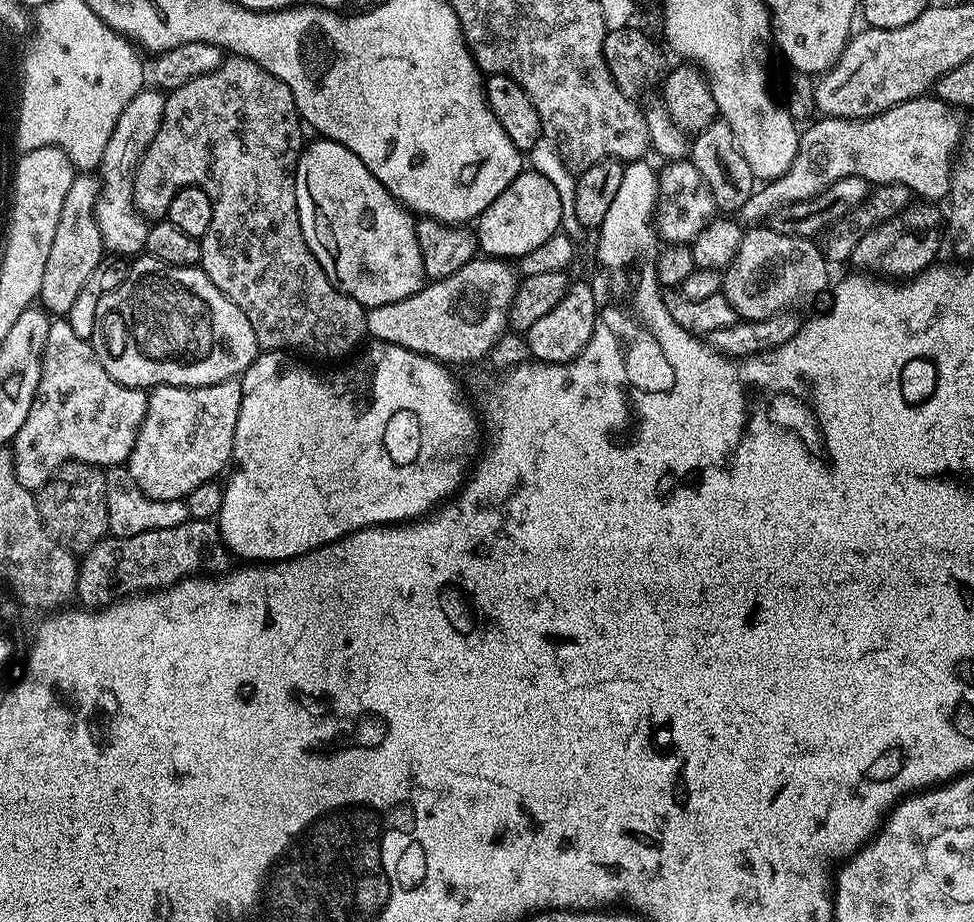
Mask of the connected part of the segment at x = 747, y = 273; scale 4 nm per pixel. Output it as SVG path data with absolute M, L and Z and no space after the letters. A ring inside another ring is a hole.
M752 226L745 231L742 246L738 246L728 267L723 269L722 295L728 299L740 320L765 320L791 309L796 306L792 304L799 300L808 300L811 296L818 295L828 284L828 271L830 265L824 259L821 245L815 239L775 232L770 226Z

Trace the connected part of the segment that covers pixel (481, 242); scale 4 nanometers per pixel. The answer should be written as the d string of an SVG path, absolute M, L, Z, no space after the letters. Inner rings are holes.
M521 170L475 221L476 243L485 257L519 258L553 239L561 231L562 218L562 202L553 183L536 171Z

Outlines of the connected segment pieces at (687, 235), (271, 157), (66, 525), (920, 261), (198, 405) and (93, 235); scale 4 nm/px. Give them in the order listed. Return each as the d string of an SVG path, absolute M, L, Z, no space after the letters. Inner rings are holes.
M691 159L669 160L663 166L665 168L658 172L655 232L661 241L669 244L691 245L692 239L717 215L716 203L702 174L698 174L698 166L694 166Z
M233 55L231 58L225 59L216 72L202 77L194 77L186 85L178 86L177 89L169 91L165 95L164 113L162 122L158 126L158 134L154 134L154 142L150 142L150 146L144 151L144 157L140 159L140 165L136 168L134 206L141 216L148 212L148 188L156 188L156 192L160 192L160 204L164 204L164 196L174 198L172 188L176 188L176 184L181 184L183 188L195 186L206 190L212 203L214 218L210 222L210 230L206 230L206 234L199 237L201 258L198 264L204 269L210 282L214 282L214 286L218 286L218 290L222 294L226 294L226 298L230 298L230 302L234 302L234 306L238 306L238 310L242 310L242 314L246 314L246 319L250 321L250 327L254 329L257 345L264 350L283 350L289 354L305 352L308 356L325 356L328 360L341 359L340 361L343 361L345 359L343 356L347 352L355 353L361 347L360 339L365 339L368 318L363 304L360 304L347 292L341 292L333 284L331 278L326 274L326 270L322 270L318 258L314 258L314 254L302 234L298 202L296 201L296 167L306 143L299 129L300 123L300 111L296 108L294 94L290 94L290 86L286 86L286 82L282 82L274 74L268 73L254 61Z
M69 462L59 473L45 482L36 496L36 505L45 528L56 537L58 543L67 547L73 554L83 554L91 550L95 544L109 535L106 518L106 482L104 472L95 464L77 464Z
M913 202L899 212L897 216L891 216L889 220L883 220L882 223L875 225L870 231L864 233L864 237L854 246L852 251L851 263L857 264L857 269L867 270L872 274L879 274L884 278L907 278L916 276L919 272L932 267L937 263L940 252L940 236L942 240L942 212L940 212L935 203L932 202Z
M239 379L223 380L222 382L214 382L207 384L201 388L179 388L173 384L160 384L157 388L148 392L148 405L146 406L146 414L142 426L136 435L136 441L132 447L132 453L127 458L126 467L130 478L138 486L138 490L142 490L144 496L149 496L155 500L184 500L190 494L190 490L194 490L194 486L202 486L206 482L216 480L219 472L224 467L229 467L232 459L232 447L234 446L234 430L238 426L238 410L242 406L242 386Z
M77 174L70 182L66 198L62 198L62 214L54 229L54 242L46 257L46 271L42 273L42 286L38 297L39 307L56 318L67 317L78 290L86 286L90 274L101 267L100 259L106 256L106 249L98 234L96 225L96 198L100 184L92 174Z

